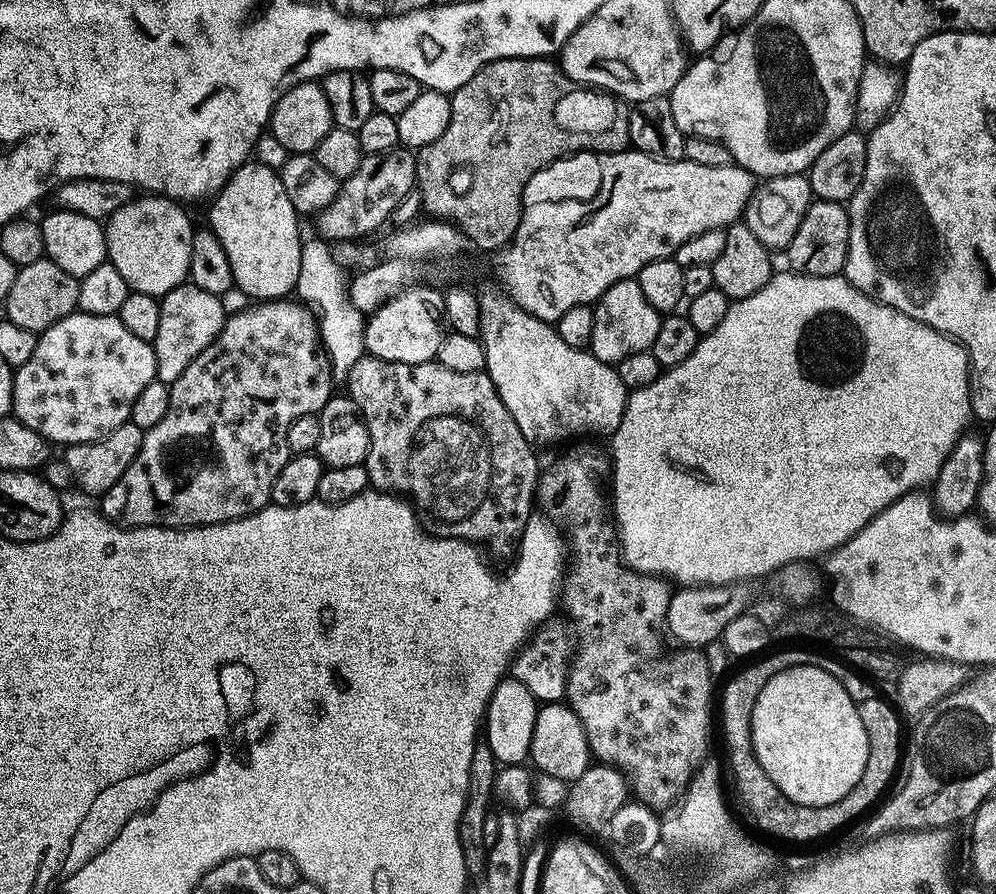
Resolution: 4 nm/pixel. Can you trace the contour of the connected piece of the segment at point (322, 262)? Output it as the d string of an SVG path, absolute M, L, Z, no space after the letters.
M305 237L301 241L302 259L295 295L301 303L320 310L318 329L321 347L325 352L333 377L344 380L347 379L354 363L360 360L365 353L364 325L366 318L348 299L348 278L345 269L338 267L334 262L331 245L321 237L313 237Z

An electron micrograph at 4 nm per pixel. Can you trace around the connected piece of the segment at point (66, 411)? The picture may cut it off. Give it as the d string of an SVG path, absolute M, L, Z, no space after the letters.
M77 310L39 333L30 362L15 369L12 412L15 419L30 426L30 430L41 432L56 446L100 440L131 421L138 394L155 379L156 355L149 341L130 334L130 330L122 326L119 315L99 316Z

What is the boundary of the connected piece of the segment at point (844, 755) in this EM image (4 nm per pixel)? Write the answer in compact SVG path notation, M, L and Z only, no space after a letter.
M812 663L782 670L766 682L762 694L758 694L758 702L754 704L753 747L762 770L766 770L770 782L774 782L786 798L802 806L828 806L846 798L856 789L866 770L867 755L870 754L868 735L857 705L857 701L846 694L846 686L842 686L834 674L826 674L826 670Z

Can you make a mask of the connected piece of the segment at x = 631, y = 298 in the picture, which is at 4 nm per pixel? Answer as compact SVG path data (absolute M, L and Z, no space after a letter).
M636 278L614 282L614 286L610 286L610 290L606 290L606 294L602 294L596 301L592 313L594 334L590 351L609 366L619 364L622 358L630 354L649 351L658 335L658 326L662 319L661 313L646 300Z

